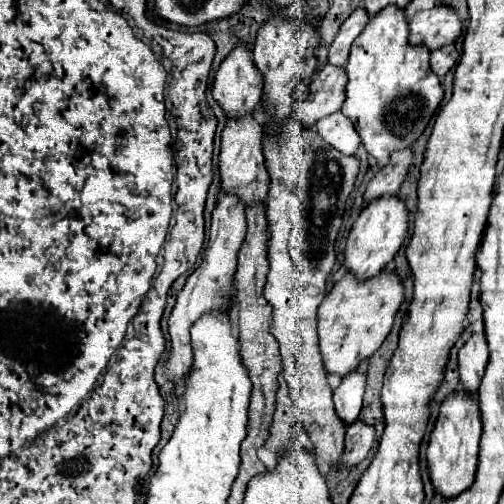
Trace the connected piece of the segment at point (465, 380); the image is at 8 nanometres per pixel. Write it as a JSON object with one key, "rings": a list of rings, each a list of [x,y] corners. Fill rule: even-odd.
{"rings":[[[473,334],[459,350],[459,376],[465,394],[475,396],[487,366],[487,340],[485,334]]]}

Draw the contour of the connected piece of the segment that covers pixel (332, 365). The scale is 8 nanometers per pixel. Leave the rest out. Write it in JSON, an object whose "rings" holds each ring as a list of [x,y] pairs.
{"rings":[[[347,272],[317,310],[317,336],[325,372],[345,378],[345,374],[351,374],[363,360],[371,358],[389,336],[401,302],[403,286],[395,272],[381,272],[365,282],[357,282],[357,278]]]}

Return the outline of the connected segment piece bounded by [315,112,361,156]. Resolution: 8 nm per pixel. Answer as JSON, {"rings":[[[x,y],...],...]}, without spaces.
{"rings":[[[335,112],[323,120],[319,120],[315,124],[315,130],[319,132],[319,136],[333,146],[335,150],[339,150],[341,154],[355,154],[359,142],[359,134],[353,130],[349,118],[345,118],[341,112]]]}

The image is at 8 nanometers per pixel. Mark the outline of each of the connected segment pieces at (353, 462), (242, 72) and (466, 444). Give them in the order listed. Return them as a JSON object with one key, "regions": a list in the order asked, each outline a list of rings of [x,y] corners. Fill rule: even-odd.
{"regions":[[[[355,422],[347,426],[345,434],[345,452],[343,452],[343,462],[341,468],[353,468],[357,466],[371,450],[375,440],[375,428],[363,422]]],[[[239,46],[223,60],[213,82],[213,98],[227,120],[253,112],[261,98],[261,74],[255,70],[251,50]]],[[[457,394],[449,396],[439,408],[439,418],[429,436],[429,448],[427,448],[429,478],[433,488],[443,498],[453,498],[469,490],[469,484],[473,484],[477,468],[479,436],[481,436],[481,414],[477,398],[467,398]]]]}

